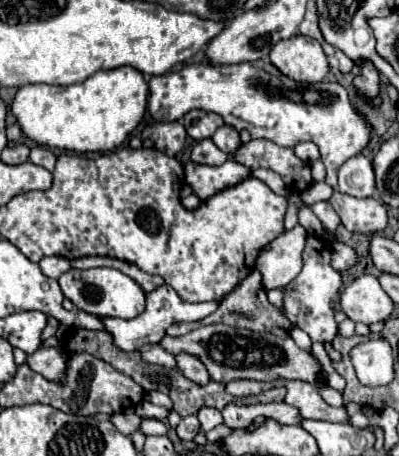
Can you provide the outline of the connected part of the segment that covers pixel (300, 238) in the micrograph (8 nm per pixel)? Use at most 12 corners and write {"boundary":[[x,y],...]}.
{"boundary":[[295,225],[257,257],[263,287],[285,287],[301,271],[307,231]]}

